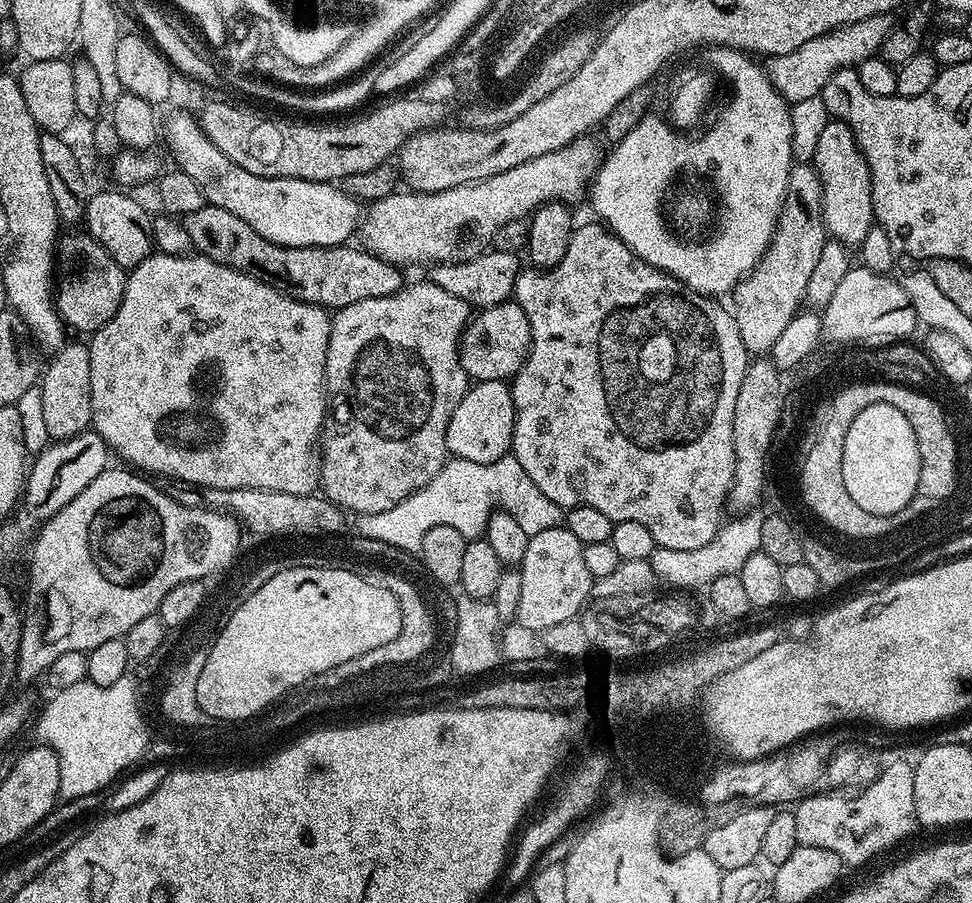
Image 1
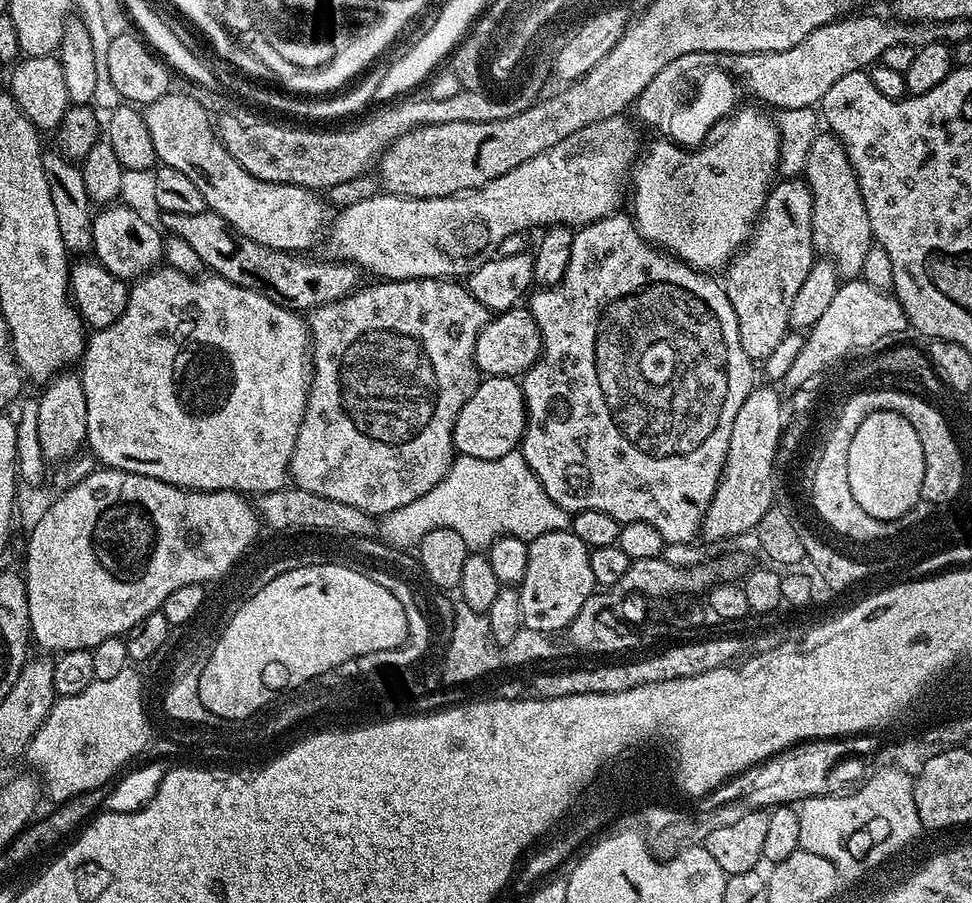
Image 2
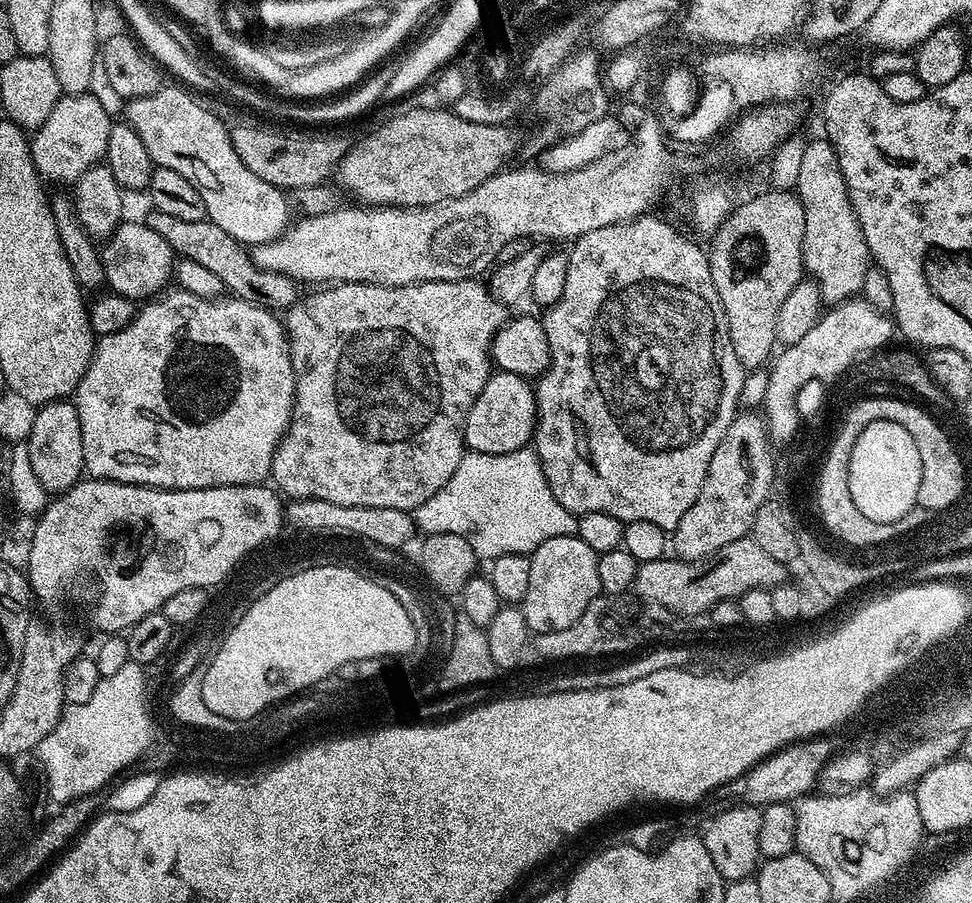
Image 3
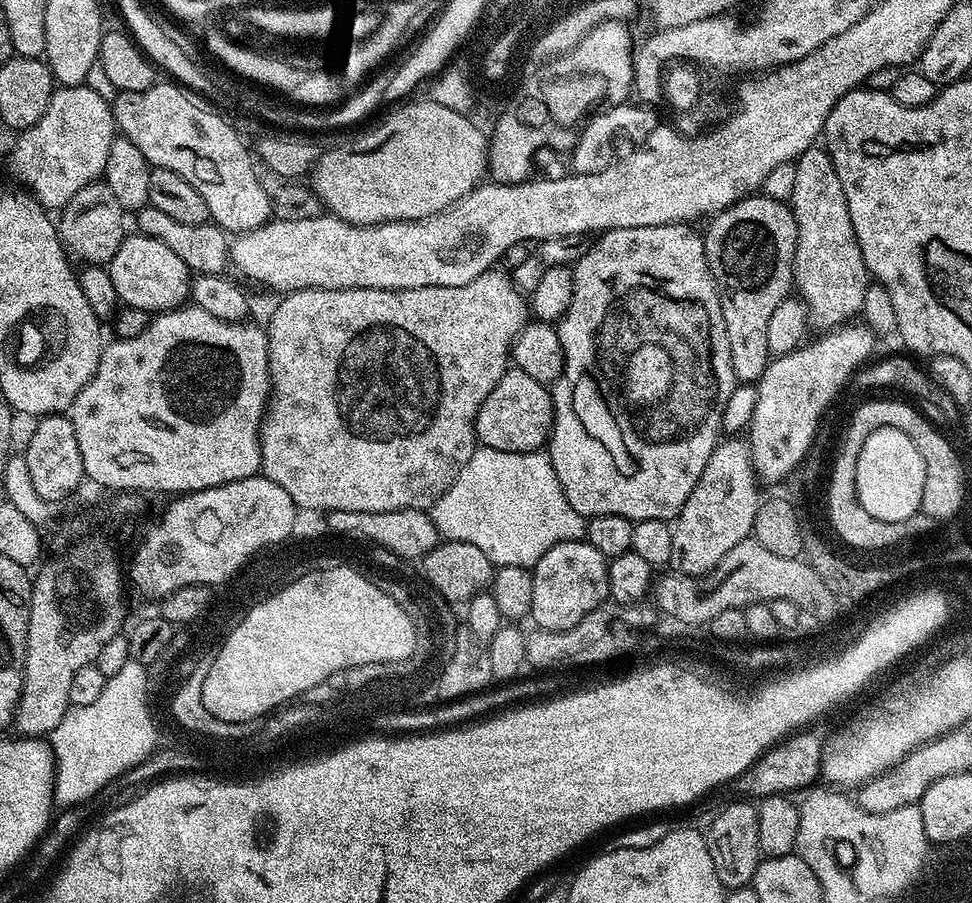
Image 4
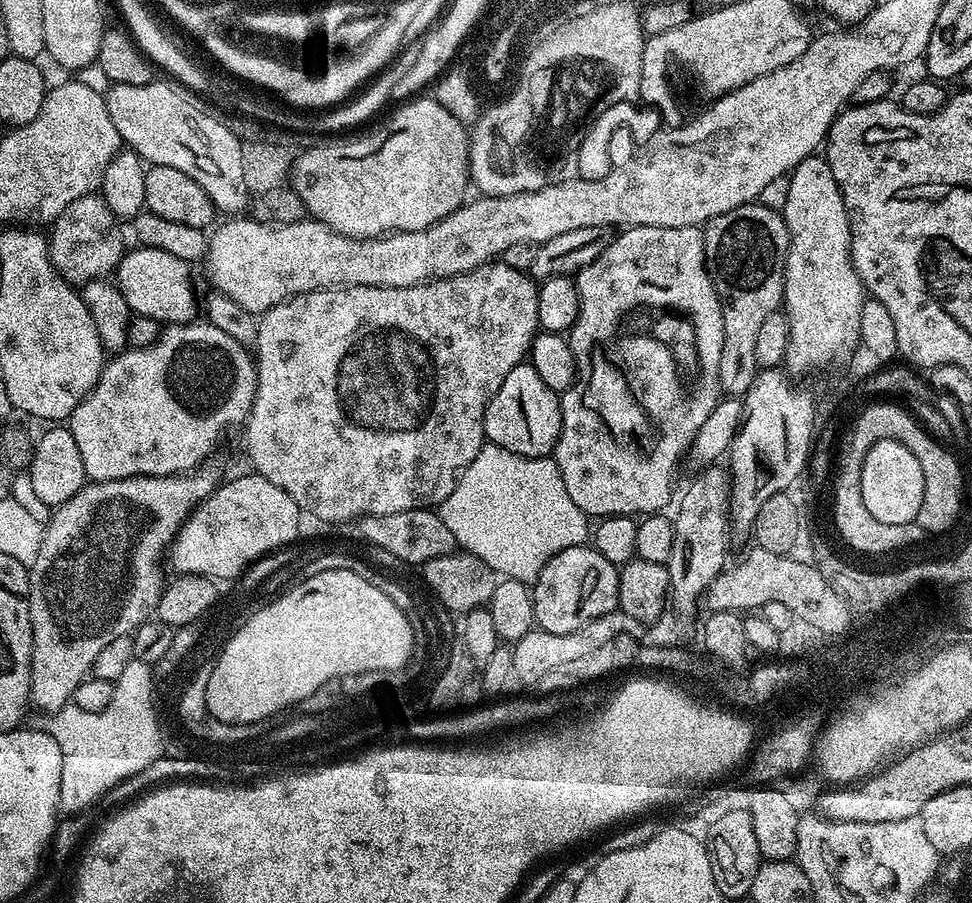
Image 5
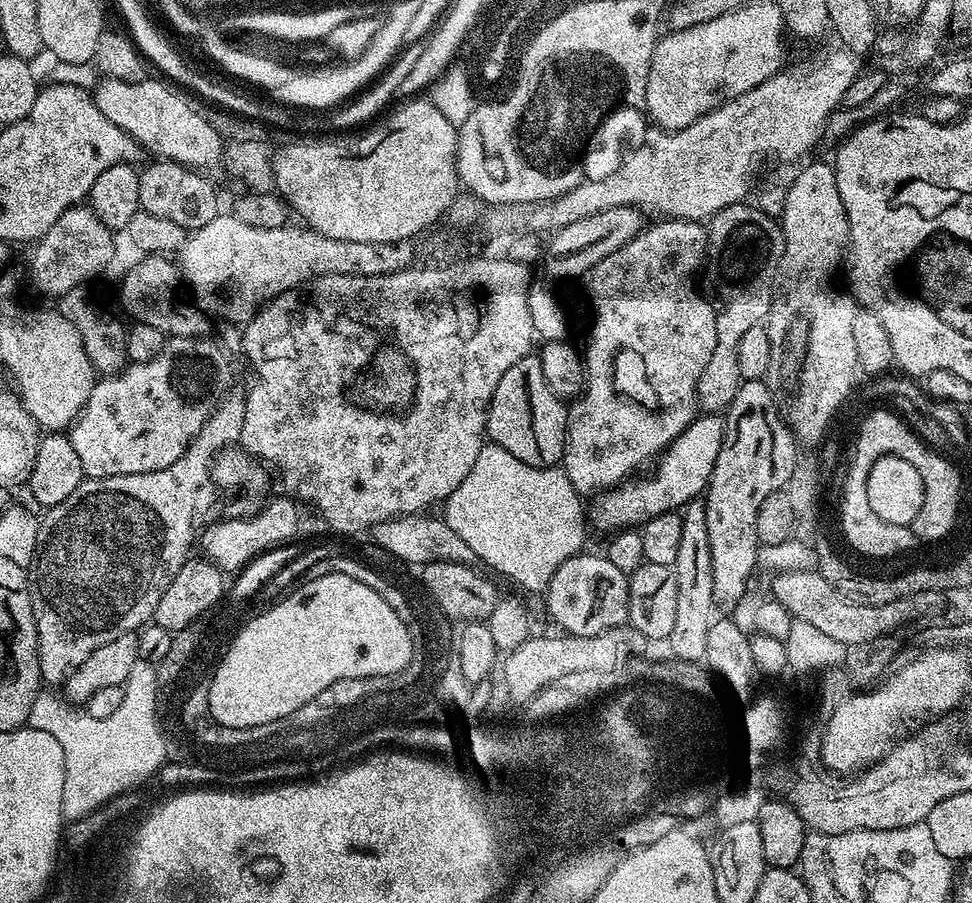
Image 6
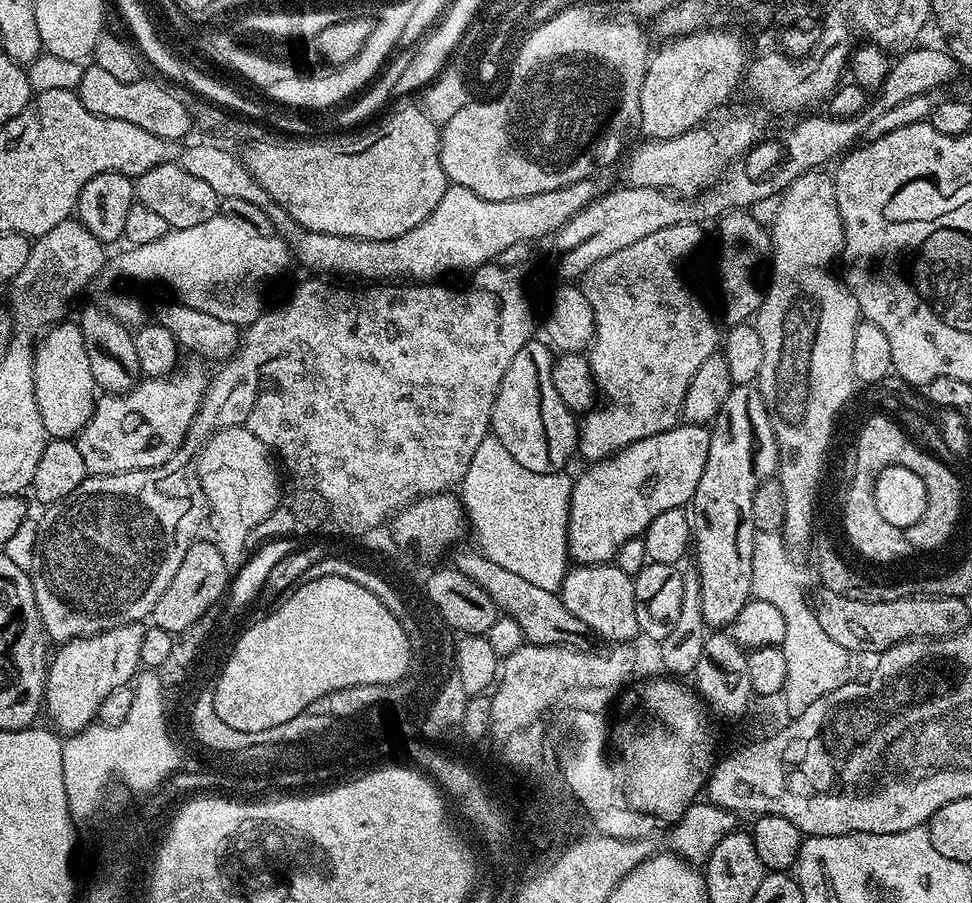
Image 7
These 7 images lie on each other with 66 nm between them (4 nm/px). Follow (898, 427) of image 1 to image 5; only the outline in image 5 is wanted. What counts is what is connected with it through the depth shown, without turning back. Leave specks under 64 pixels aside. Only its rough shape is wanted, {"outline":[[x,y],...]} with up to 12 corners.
{"outline":[[879,440],[860,471],[881,522],[915,521],[922,466],[897,440]]}

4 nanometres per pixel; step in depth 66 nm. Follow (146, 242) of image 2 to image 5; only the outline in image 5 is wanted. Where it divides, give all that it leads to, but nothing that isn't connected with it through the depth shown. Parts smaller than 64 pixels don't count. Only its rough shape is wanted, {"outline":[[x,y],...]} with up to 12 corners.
{"outline":[[132,246],[114,273],[129,313],[197,319],[189,261]]}

